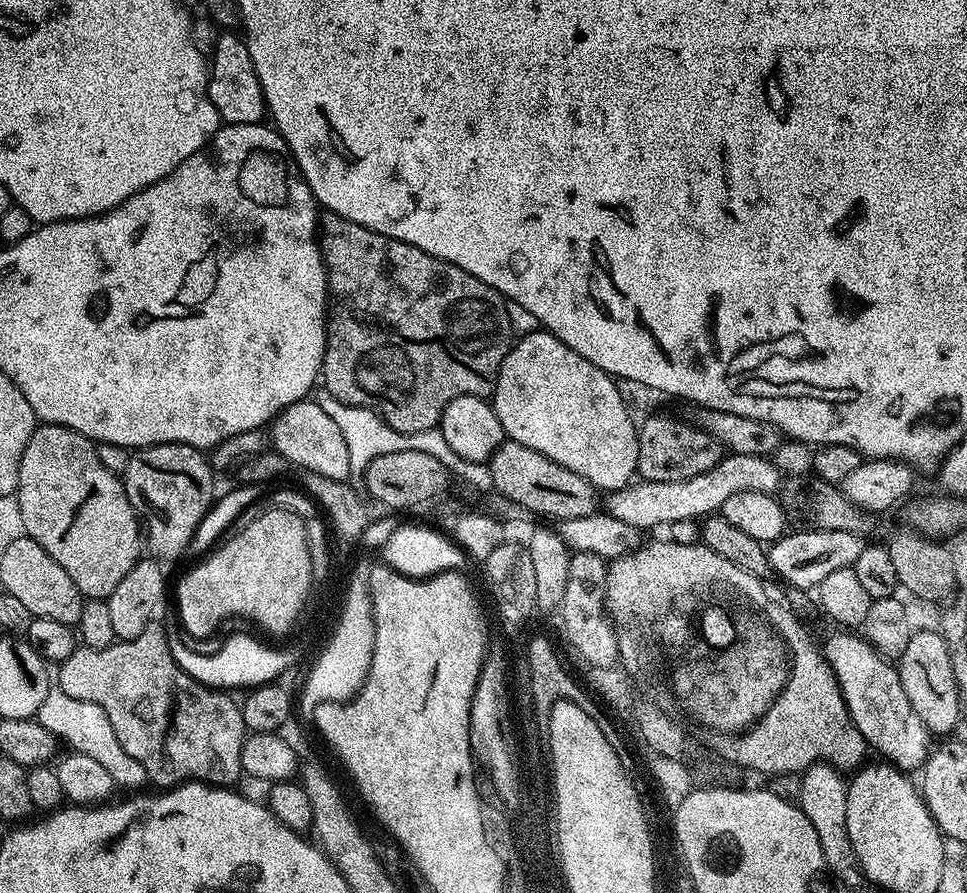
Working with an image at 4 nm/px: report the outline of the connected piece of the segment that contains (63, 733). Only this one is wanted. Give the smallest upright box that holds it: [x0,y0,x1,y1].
[35,686,149,788]

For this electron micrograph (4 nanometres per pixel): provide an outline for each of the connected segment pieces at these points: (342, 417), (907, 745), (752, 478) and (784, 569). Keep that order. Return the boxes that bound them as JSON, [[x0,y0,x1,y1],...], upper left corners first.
[[314,386,495,493],[822,634,930,770],[607,453,782,530],[767,530,866,590]]

